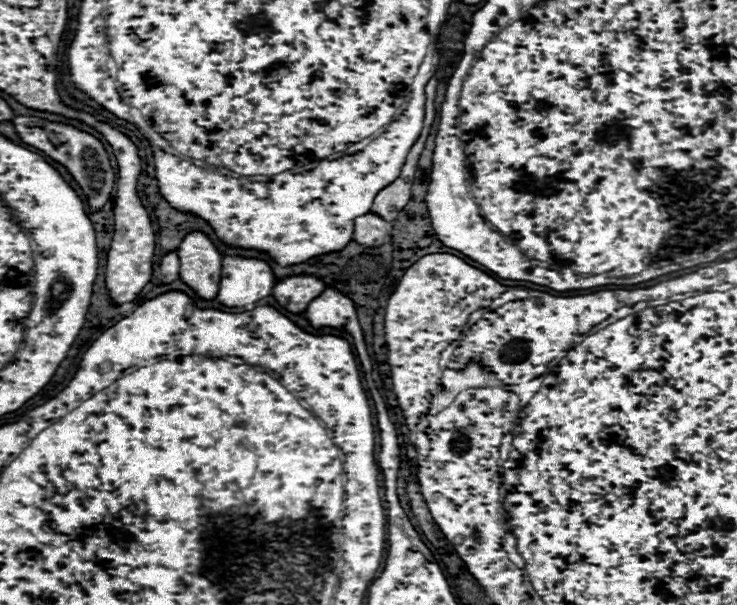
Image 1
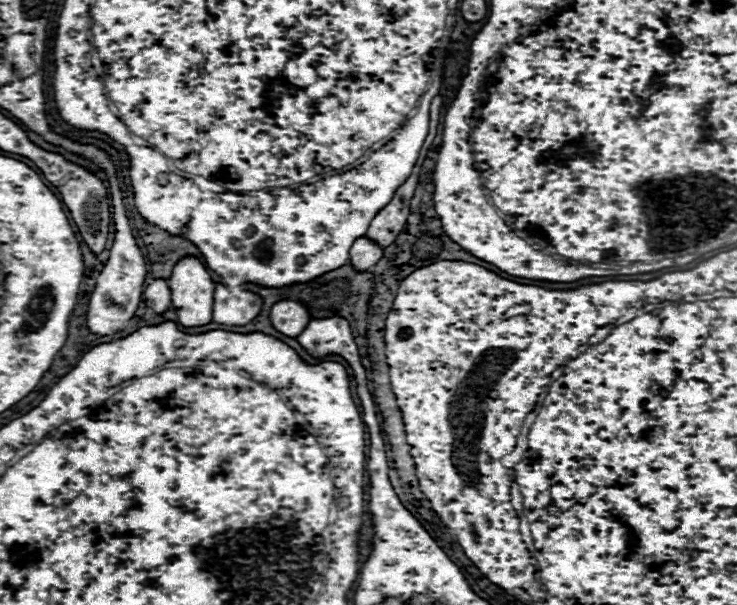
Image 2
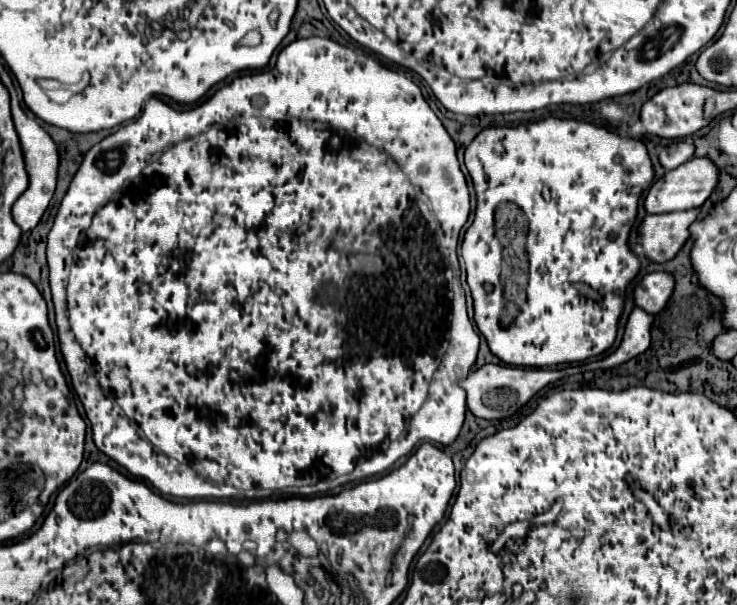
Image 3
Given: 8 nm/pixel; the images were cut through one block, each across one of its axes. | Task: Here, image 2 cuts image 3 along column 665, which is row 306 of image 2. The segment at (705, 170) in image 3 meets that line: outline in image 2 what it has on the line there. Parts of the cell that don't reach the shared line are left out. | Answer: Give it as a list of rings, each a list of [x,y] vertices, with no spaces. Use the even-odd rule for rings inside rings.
[[[184,256],[174,266],[168,286],[182,326],[202,326],[212,320],[214,280],[204,262],[194,256]]]

